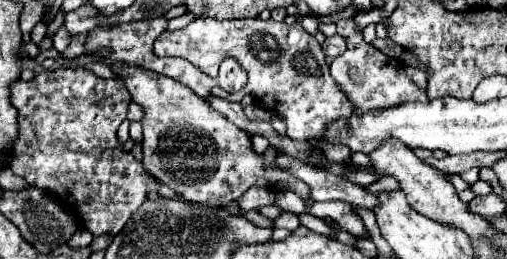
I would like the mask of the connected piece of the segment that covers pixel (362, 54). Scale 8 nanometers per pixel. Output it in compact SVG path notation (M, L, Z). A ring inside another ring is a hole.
M353 18L347 20L339 20L337 22L337 34L341 34L347 42L347 34L357 34L355 40L347 42L347 50L337 56L331 62L331 76L337 82L337 86L341 88L341 92L351 100L351 104L355 108L359 108L361 112L369 112L375 108L389 108L401 102L425 102L427 96L423 90L419 90L407 76L403 70L403 62L397 58L389 58L383 52L375 50L371 44L367 44L361 38L361 28L355 24Z

